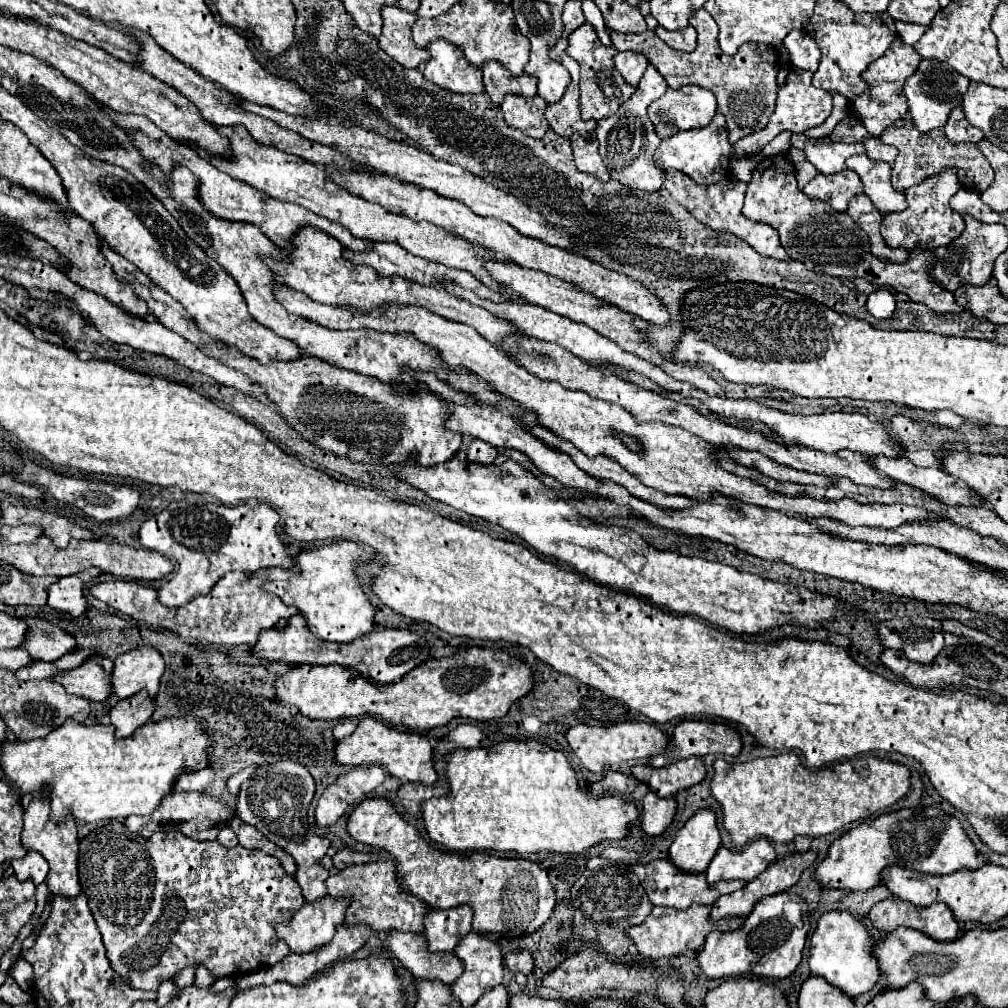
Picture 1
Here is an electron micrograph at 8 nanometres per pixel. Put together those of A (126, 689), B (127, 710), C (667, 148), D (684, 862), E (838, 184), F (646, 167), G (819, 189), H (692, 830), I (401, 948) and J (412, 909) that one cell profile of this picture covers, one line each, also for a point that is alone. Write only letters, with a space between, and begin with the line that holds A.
A
B
C
D H
E G
F
I
J

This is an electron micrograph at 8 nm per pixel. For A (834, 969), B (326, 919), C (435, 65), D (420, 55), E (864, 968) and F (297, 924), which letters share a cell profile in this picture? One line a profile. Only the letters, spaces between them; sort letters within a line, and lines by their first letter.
A E
B F
C
D

